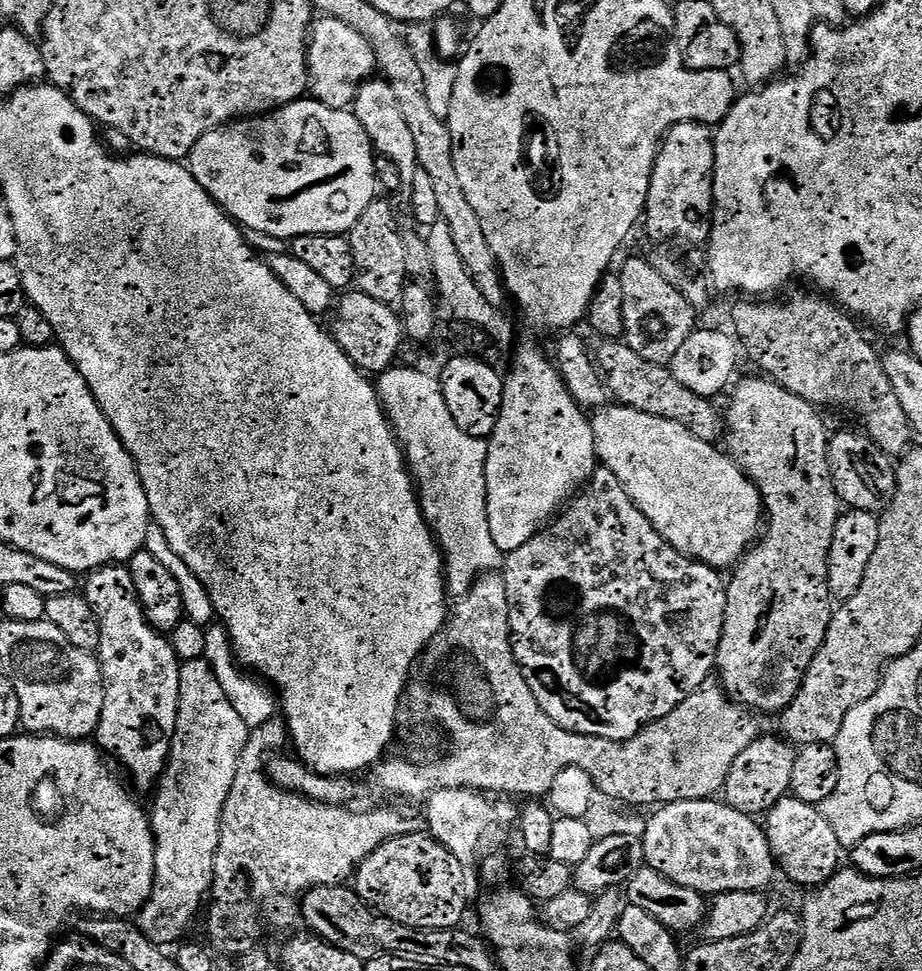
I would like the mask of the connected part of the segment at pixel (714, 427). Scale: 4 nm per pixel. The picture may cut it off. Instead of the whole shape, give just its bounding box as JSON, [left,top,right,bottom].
[598,342,722,442]

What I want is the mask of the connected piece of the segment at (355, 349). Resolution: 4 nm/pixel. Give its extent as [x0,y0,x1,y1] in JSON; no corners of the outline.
[330,290,405,374]

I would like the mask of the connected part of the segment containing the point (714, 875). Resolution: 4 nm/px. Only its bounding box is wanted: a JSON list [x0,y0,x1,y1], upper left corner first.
[642,798,774,896]

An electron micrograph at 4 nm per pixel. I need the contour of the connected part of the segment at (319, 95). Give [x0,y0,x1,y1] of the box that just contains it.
[308,16,377,109]

